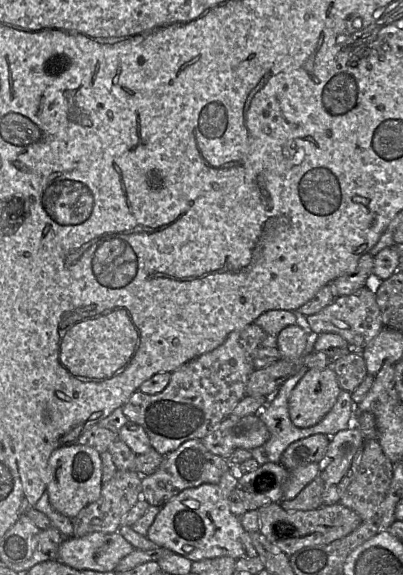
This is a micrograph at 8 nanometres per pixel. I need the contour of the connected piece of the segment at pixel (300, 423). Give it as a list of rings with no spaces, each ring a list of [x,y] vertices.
[[[332,368],[309,369],[289,396],[291,422],[298,428],[314,426],[330,411],[341,391]]]

